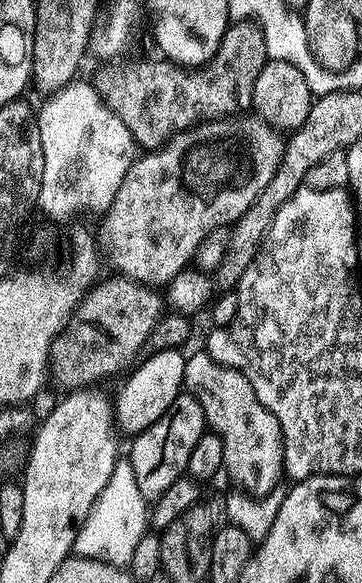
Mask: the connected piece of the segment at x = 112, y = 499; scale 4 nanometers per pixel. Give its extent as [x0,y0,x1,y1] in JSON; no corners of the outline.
[72,459,150,566]

